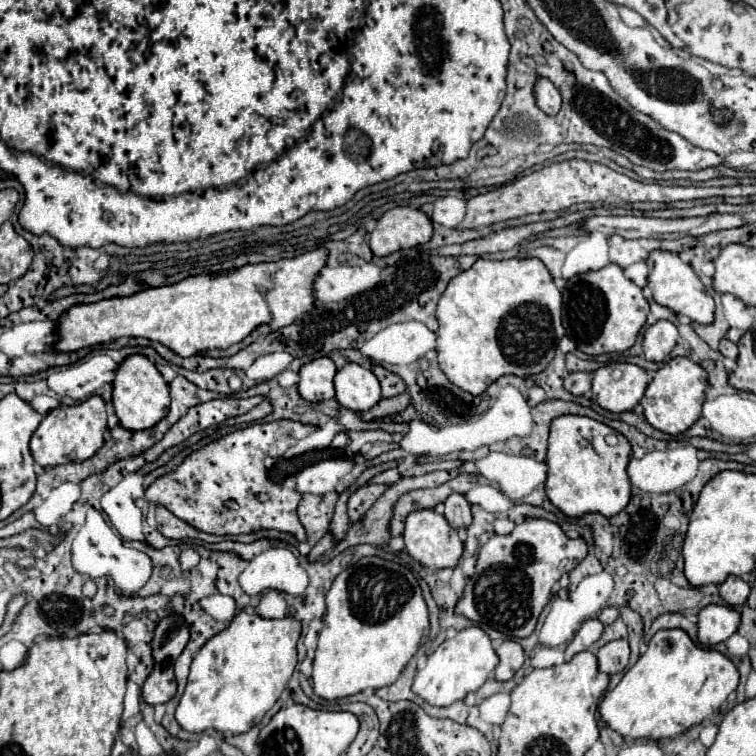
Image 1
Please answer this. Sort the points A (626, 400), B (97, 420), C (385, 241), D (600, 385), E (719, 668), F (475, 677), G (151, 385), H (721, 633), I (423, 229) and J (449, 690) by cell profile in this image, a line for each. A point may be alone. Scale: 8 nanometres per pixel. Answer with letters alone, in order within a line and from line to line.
A D
B
C I
E
F J
G
H

